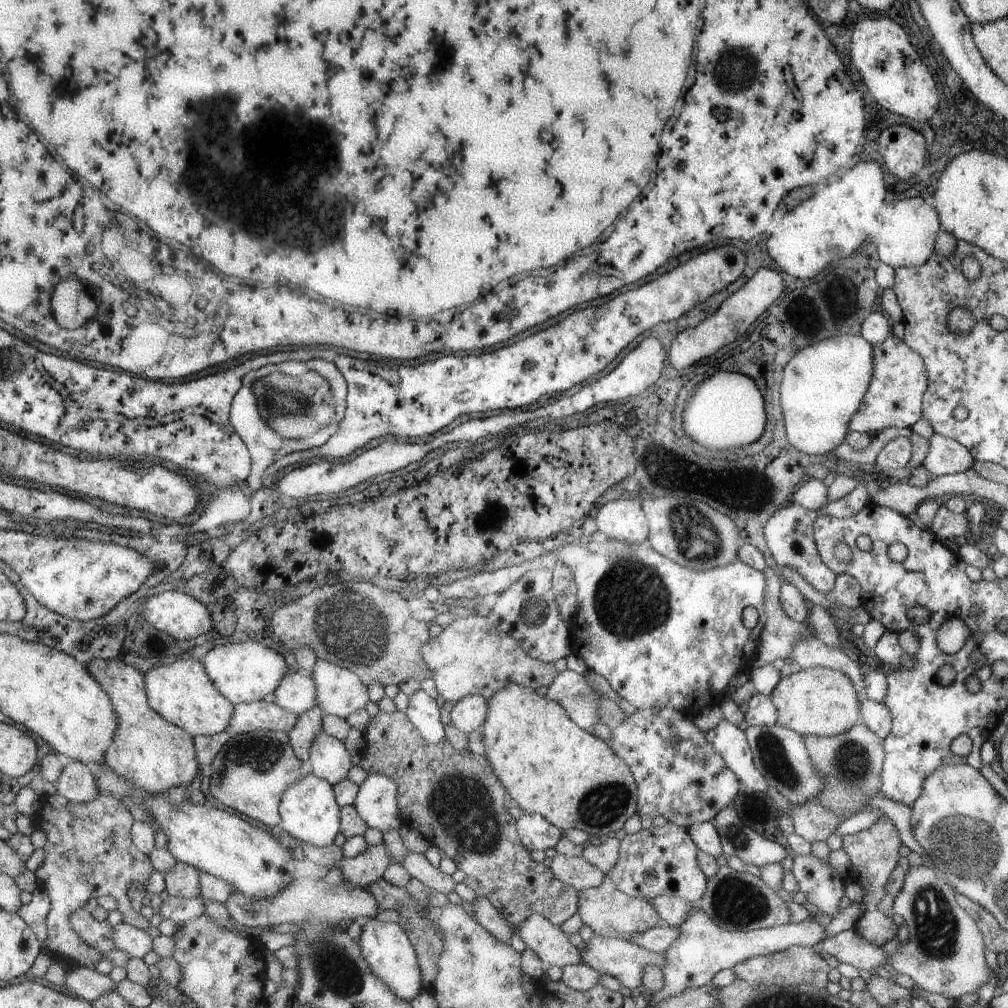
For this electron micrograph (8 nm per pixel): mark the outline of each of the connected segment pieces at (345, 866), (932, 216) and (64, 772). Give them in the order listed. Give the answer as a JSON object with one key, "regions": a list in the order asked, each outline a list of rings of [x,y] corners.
{"regions":[[[[381,843],[367,846],[363,852],[359,852],[353,858],[342,857],[328,869],[339,868],[343,881],[349,882],[351,886],[366,888],[371,882],[382,878],[384,870],[391,862],[386,846]]],[[[909,197],[896,201],[888,198],[881,204],[877,216],[877,230],[881,238],[877,244],[877,256],[882,263],[891,268],[921,266],[934,252],[935,236],[941,226],[935,210],[921,198]]],[[[64,760],[54,785],[57,793],[75,802],[91,802],[99,794],[89,768],[79,761]]]]}

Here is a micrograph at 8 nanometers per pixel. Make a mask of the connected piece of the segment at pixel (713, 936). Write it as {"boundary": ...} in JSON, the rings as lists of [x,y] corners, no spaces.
{"boundary":[[[697,906],[689,910],[689,916],[677,926],[677,930],[679,930],[677,940],[673,940],[663,953],[665,966],[659,968],[663,976],[663,986],[661,990],[646,997],[645,1006],[651,1006],[675,994],[681,994],[685,988],[699,988],[711,981],[716,972],[731,969],[735,963],[745,958],[771,954],[793,945],[812,947],[825,938],[825,927],[810,917],[798,924],[789,922],[766,929],[728,931],[717,926]]]}

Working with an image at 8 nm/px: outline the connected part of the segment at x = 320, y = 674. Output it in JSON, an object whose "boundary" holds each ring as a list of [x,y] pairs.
{"boundary":[[[319,658],[309,675],[315,686],[315,704],[322,713],[345,718],[367,706],[367,687],[350,670]]]}

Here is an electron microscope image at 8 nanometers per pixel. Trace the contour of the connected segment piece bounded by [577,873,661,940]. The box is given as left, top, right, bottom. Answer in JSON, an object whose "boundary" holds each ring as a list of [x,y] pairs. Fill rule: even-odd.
{"boundary":[[[605,877],[599,886],[580,890],[577,902],[577,913],[583,925],[589,926],[595,935],[603,938],[631,938],[637,932],[661,924],[659,914],[644,898],[633,898],[617,890],[611,880]]]}

